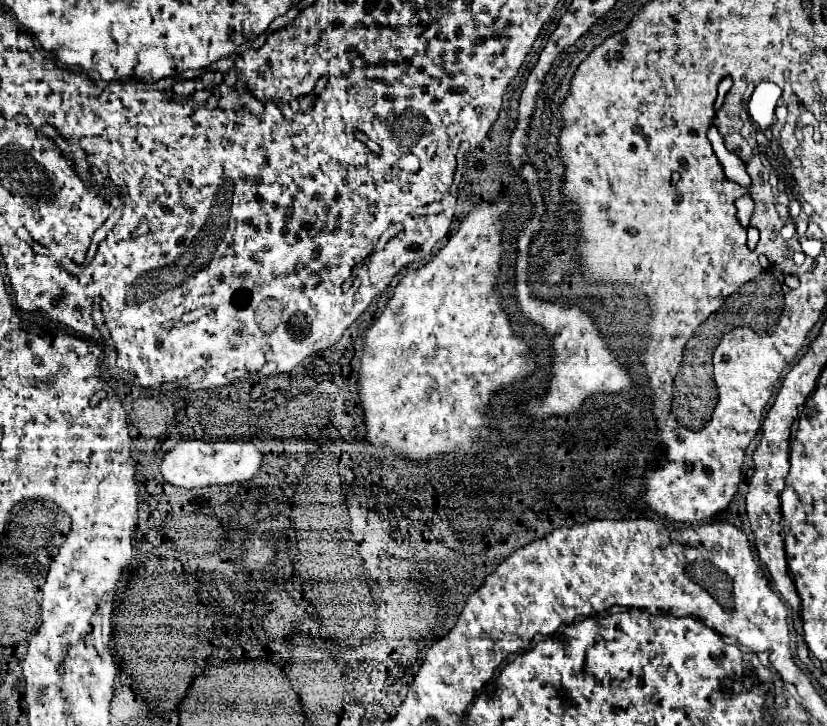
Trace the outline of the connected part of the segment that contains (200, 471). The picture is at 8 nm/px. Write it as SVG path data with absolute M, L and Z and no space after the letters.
M188 440L170 448L158 470L164 480L172 486L180 488L206 488L206 486L222 486L232 482L246 482L258 474L262 466L262 454L250 442L202 442Z

